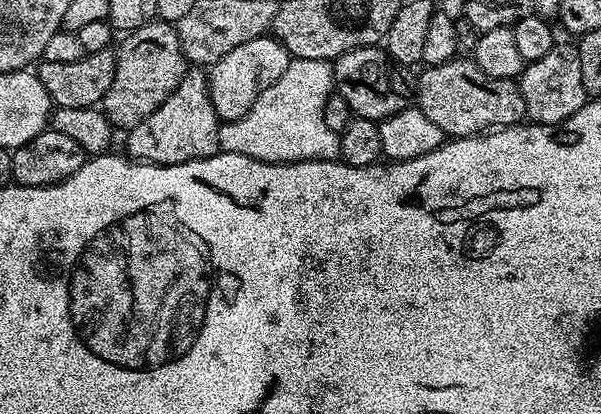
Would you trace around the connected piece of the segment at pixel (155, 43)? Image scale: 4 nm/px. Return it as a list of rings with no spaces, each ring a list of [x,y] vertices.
[[[154,20],[130,30],[115,49],[115,74],[109,91],[102,99],[101,108],[112,126],[129,131],[141,119],[153,115],[181,83],[189,62],[183,56],[178,28],[170,21]]]

